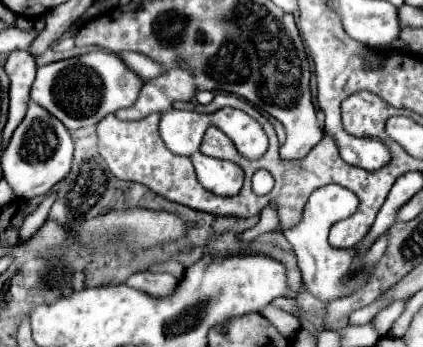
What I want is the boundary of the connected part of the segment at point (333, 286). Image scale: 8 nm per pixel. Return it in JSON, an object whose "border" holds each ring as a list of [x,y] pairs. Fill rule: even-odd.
{"border":[[[327,184],[323,188],[317,188],[309,196],[309,202],[307,202],[307,206],[303,210],[303,217],[300,223],[295,224],[295,228],[283,230],[283,236],[287,238],[287,242],[291,244],[293,252],[297,254],[297,262],[299,262],[305,286],[309,288],[311,294],[315,294],[317,298],[321,298],[325,302],[341,298],[341,296],[353,292],[367,278],[367,274],[349,276],[349,268],[353,264],[353,258],[351,258],[353,250],[335,250],[328,244],[331,226],[335,222],[351,216],[357,210],[357,204],[359,204],[359,200],[351,190],[347,190],[343,186],[337,186],[337,184]],[[333,206],[341,206],[337,214],[331,214]]]}

